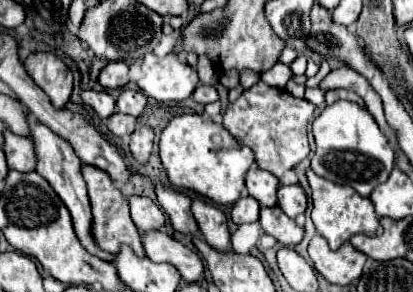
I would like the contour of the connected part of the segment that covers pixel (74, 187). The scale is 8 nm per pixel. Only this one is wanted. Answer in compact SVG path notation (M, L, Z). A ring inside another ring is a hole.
M28 114L28 122L30 122L30 128L32 128L32 140L34 140L36 154L38 154L36 172L50 182L54 192L62 198L62 202L70 210L72 222L74 222L74 230L76 230L78 240L82 242L82 246L88 252L92 252L92 256L98 256L98 258L102 258L106 262L112 262L114 254L108 254L108 252L100 250L96 246L96 242L92 242L92 230L90 230L92 228L92 212L90 212L90 202L88 202L88 194L86 194L86 182L82 178L82 172L80 172L80 166L82 166L80 158L72 152L72 146L66 140L62 140L58 134L54 134L48 126L40 124L32 114Z

